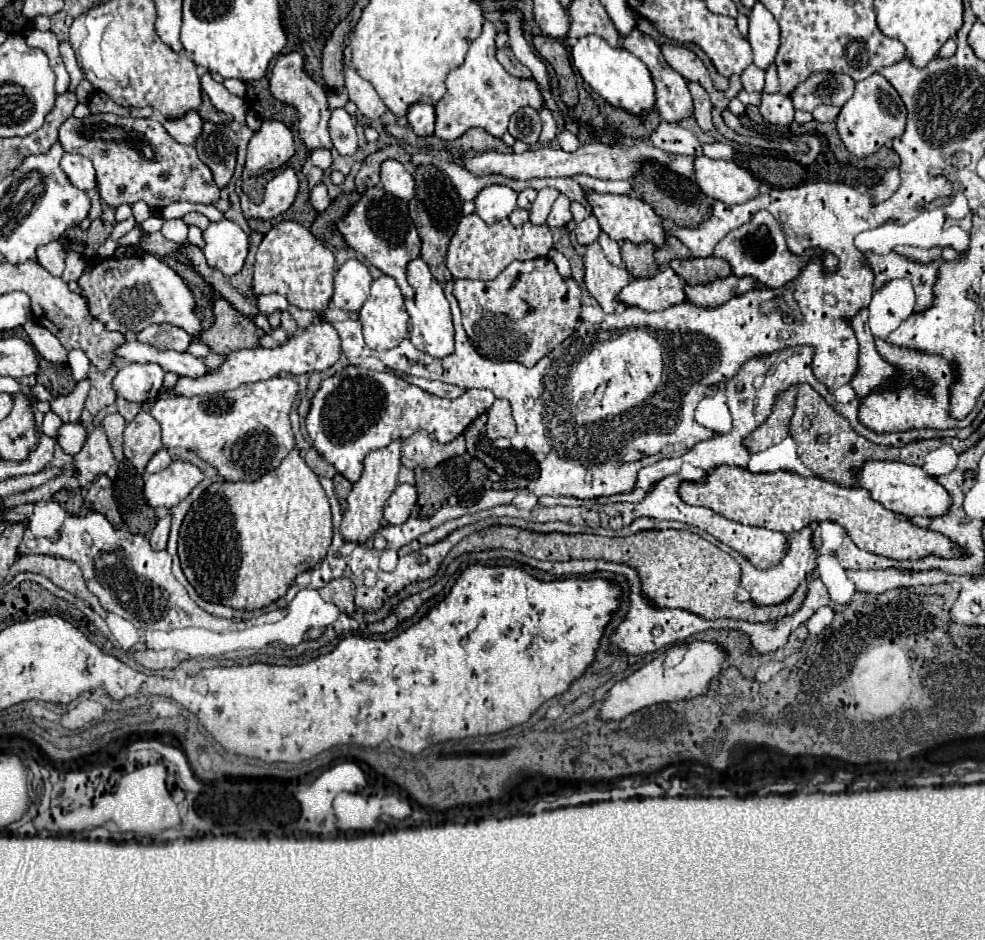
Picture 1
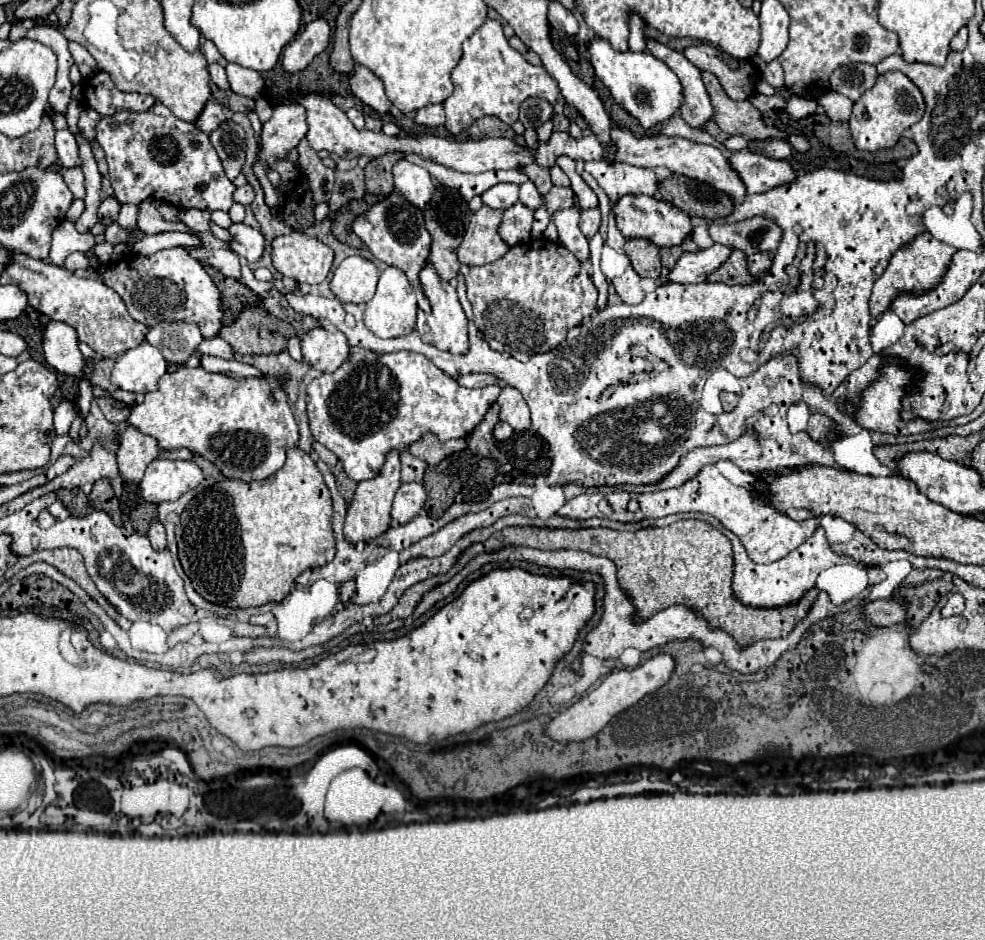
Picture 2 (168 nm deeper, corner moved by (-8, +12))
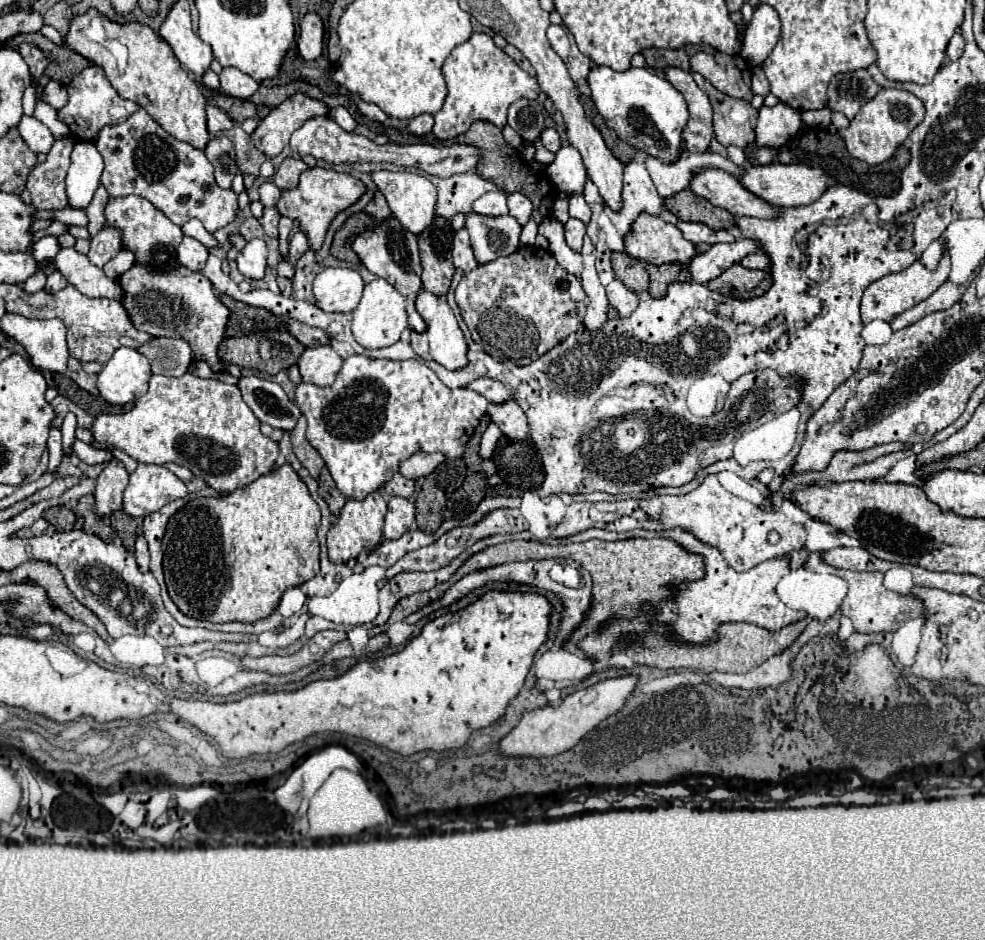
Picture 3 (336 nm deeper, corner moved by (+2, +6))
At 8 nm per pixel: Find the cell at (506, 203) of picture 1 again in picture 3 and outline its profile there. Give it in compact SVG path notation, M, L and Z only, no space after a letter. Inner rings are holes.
M496 190L496 192L486 192L484 196L480 196L474 202L472 208L476 214L484 214L484 216L504 216L508 214L508 206L506 206L506 192Z

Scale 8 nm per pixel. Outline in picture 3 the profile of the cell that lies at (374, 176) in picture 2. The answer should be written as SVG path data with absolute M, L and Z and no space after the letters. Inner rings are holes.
M374 192L374 198L368 202L366 212L368 212L370 216L374 216L378 222L384 220L384 218L388 218L388 216L392 214L390 208L388 208L388 204L386 204L386 198L384 198L380 192Z

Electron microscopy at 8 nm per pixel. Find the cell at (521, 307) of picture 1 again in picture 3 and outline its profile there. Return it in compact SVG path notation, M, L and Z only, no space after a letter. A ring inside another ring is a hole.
M526 246L526 248L518 248L510 256L500 256L492 262L478 264L478 268L464 274L460 284L456 286L456 304L460 308L462 320L466 322L472 334L472 340L478 342L486 352L500 354L510 360L518 360L518 358L536 360L538 356L546 354L556 344L560 344L568 334L576 332L578 324L586 314L588 296L582 290L580 280L564 272L548 250Z

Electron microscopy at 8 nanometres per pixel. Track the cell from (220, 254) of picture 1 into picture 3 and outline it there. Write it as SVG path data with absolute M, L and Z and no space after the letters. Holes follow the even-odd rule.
M250 240L240 252L238 252L238 270L244 274L244 278L248 280L258 280L264 276L266 270L266 258L268 258L268 250L266 250L266 242L264 240Z

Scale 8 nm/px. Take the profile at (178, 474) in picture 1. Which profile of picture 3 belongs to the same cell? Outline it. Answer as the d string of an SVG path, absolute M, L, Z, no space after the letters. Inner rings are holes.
M138 464L124 490L124 512L134 518L144 518L186 494L186 484L168 468L158 464Z

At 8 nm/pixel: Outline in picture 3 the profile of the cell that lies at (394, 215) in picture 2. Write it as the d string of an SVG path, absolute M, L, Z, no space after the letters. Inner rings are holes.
M390 216L384 218L382 222L374 224L374 228L364 230L362 234L356 236L356 240L352 242L352 250L358 254L358 258L362 260L362 264L376 276L388 280L404 298L406 298L406 310L408 310L408 326L410 330L416 332L424 332L426 324L422 320L422 316L416 312L414 308L414 300L416 294L422 290L422 282L420 282L420 256L418 256L418 244L416 244L416 236L412 232L408 232L398 218Z

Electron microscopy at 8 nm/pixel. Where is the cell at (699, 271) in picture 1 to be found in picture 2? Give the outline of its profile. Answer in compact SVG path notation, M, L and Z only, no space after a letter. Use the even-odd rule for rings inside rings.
M734 250L732 256L714 272L708 276L708 282L724 282L728 286L744 286L756 282L756 278L748 272L746 254L742 250Z

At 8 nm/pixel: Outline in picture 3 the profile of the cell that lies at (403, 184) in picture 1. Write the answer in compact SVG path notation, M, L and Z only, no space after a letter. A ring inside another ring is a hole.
M386 170L374 172L372 180L378 186L378 190L384 194L392 214L402 222L404 228L418 234L432 224L434 206L436 206L436 188L430 180L426 180L424 176L414 174L414 172L386 172Z

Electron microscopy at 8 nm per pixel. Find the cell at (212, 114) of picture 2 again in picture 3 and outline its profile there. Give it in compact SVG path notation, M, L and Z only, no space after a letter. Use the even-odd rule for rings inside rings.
M208 104L206 106L206 114L208 114L208 132L210 136L216 136L220 134L222 130L230 130L232 128L232 120L214 104Z

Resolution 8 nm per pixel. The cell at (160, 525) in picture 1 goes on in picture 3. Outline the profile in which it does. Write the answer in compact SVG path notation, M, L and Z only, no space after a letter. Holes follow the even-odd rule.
M144 536L136 538L136 560L138 560L138 566L142 568L142 572L148 572L150 552L148 552L148 542Z

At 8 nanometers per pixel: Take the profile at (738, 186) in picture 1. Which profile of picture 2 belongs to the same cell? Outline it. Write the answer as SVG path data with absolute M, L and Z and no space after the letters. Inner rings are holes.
M750 150L732 152L730 164L740 174L748 194L768 192L776 186L796 180L796 172L786 160L774 160L762 154L754 154Z

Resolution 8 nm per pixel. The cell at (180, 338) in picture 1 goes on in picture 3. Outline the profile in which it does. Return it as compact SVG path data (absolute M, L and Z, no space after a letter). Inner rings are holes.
M152 338L138 348L152 364L152 374L162 376L182 376L190 362L190 344L182 338Z

